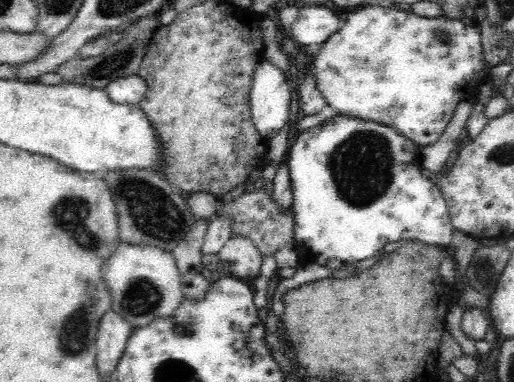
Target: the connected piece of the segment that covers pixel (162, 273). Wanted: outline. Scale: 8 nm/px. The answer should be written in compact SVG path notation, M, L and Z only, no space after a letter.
M121 242L110 258L106 259L103 280L112 294L112 306L134 329L148 326L156 318L172 318L182 302L181 272L175 265L171 252L151 246L130 246Z

